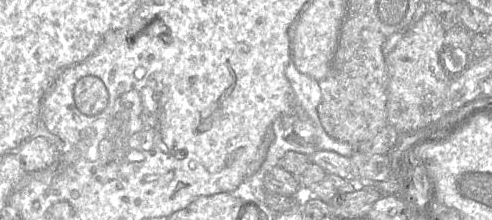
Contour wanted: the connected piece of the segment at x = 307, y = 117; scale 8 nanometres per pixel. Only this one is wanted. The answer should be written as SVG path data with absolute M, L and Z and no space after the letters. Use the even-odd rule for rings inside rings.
M299 16L292 22L288 29L290 39L290 60L286 67L286 77L295 94L295 105L293 114L282 114L276 118L272 125L271 130L274 134L274 139L271 142L265 159L259 169L248 177L245 181L245 192L248 198L256 200L259 204L264 204L265 189L264 189L264 176L267 171L272 167L278 165L279 160L288 151L295 151L304 153L308 156L318 151L333 151L344 157L351 157L357 147L347 142L336 140L330 137L321 125L318 116L318 105L321 101L321 89L319 82L301 72L299 72L294 63L293 56L293 35L295 33Z

